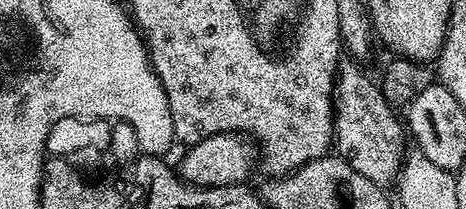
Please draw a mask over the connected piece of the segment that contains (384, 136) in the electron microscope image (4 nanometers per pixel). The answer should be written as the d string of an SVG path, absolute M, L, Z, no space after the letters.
M348 61L336 72L336 89L332 97L332 130L334 132L334 147L339 158L347 161L351 167L362 177L370 177L370 181L381 185L395 184L400 174L400 168L404 166L406 146L406 127L395 115L393 104L386 101L386 97L380 91L380 84L375 78L364 72L365 68L355 61Z

